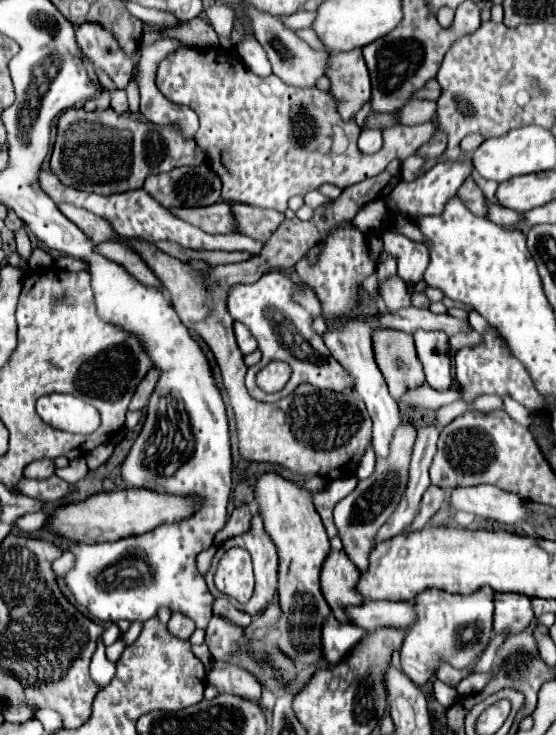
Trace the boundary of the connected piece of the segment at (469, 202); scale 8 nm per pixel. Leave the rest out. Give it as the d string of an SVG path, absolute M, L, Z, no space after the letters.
M468 178L468 180L462 184L462 188L458 190L458 196L464 200L464 204L466 204L476 216L486 216L486 214L488 214L488 210L486 210L486 196L484 196L484 192L480 190L480 186L478 186L472 178Z

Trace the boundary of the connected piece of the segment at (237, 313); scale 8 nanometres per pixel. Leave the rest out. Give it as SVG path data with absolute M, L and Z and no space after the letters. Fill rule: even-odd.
M266 272L254 284L238 284L230 290L228 296L228 310L234 320L240 320L258 340L258 350L262 352L262 360L248 368L246 372L246 388L252 398L258 402L278 402L280 398L288 396L296 386L308 380L308 384L316 388L328 388L334 392L352 392L352 376L346 374L344 366L336 362L322 342L322 338L312 330L312 314L298 304L292 296L298 292L298 284L292 280L290 274L282 272ZM272 360L288 362L292 368L292 376L288 384L278 394L267 394L256 385L256 372L262 370Z

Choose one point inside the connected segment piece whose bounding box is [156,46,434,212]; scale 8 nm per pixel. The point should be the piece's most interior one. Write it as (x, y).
(271, 141)

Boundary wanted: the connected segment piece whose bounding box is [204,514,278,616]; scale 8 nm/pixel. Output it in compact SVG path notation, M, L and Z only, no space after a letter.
M254 514L254 518L252 518L252 528L246 532L246 534L242 534L242 536L236 536L236 538L230 538L230 540L226 540L224 544L220 544L218 546L218 552L216 552L216 556L214 556L214 562L212 562L212 568L210 568L210 572L204 576L206 578L206 584L208 584L208 588L210 588L210 592L218 598L218 596L222 596L218 590L216 590L216 586L214 586L214 572L216 572L216 566L218 566L218 560L222 558L222 554L226 552L226 550L230 550L230 548L234 548L234 546L240 546L240 548L246 548L250 554L252 554L252 564L254 564L254 576L256 576L256 594L254 594L254 598L252 598L252 602L248 602L248 604L244 604L244 606L236 606L240 612L246 612L246 614L250 614L250 616L256 616L256 614L260 614L260 612L264 612L266 610L266 606L272 602L272 598L276 596L276 586L278 586L278 550L276 550L276 544L272 542L272 538L268 536L268 532L264 530L264 520L262 520L262 514Z

